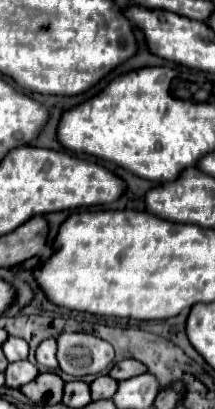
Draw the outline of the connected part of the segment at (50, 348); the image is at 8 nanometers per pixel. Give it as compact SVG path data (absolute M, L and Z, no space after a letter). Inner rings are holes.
M46 339L42 341L42 345L38 345L36 349L36 361L48 369L56 369L58 361L56 361L56 339Z

